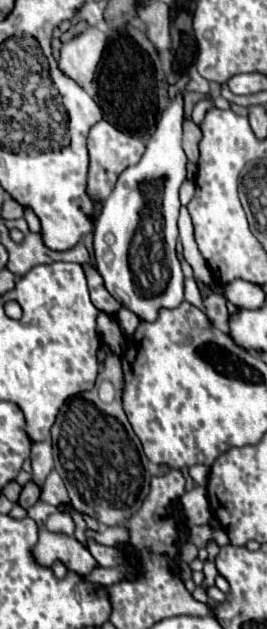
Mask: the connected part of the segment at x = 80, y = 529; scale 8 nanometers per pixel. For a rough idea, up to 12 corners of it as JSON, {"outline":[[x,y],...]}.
{"outline":[[77,511],[71,513],[75,519],[75,533],[73,537],[87,547],[87,537],[85,537],[85,521]]}

